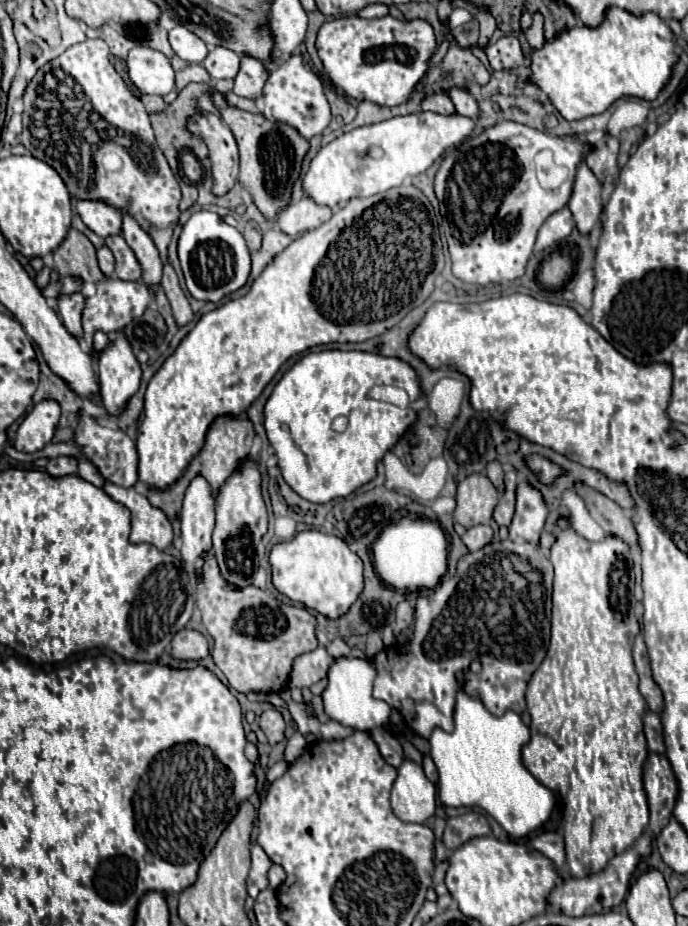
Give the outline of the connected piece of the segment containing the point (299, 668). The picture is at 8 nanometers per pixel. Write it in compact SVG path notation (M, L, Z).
M316 647L310 653L298 655L298 659L294 659L294 667L290 673L290 687L310 687L312 683L320 681L326 677L330 663L334 661L334 657L330 657L326 653L324 647Z

